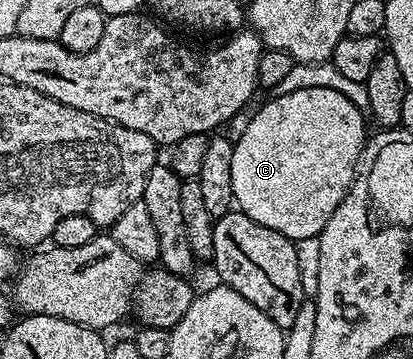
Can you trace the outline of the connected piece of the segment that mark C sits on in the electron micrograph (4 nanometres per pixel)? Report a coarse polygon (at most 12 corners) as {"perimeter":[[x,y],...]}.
{"perimeter":[[337,89],[271,97],[234,144],[238,210],[318,237],[369,138]]}

